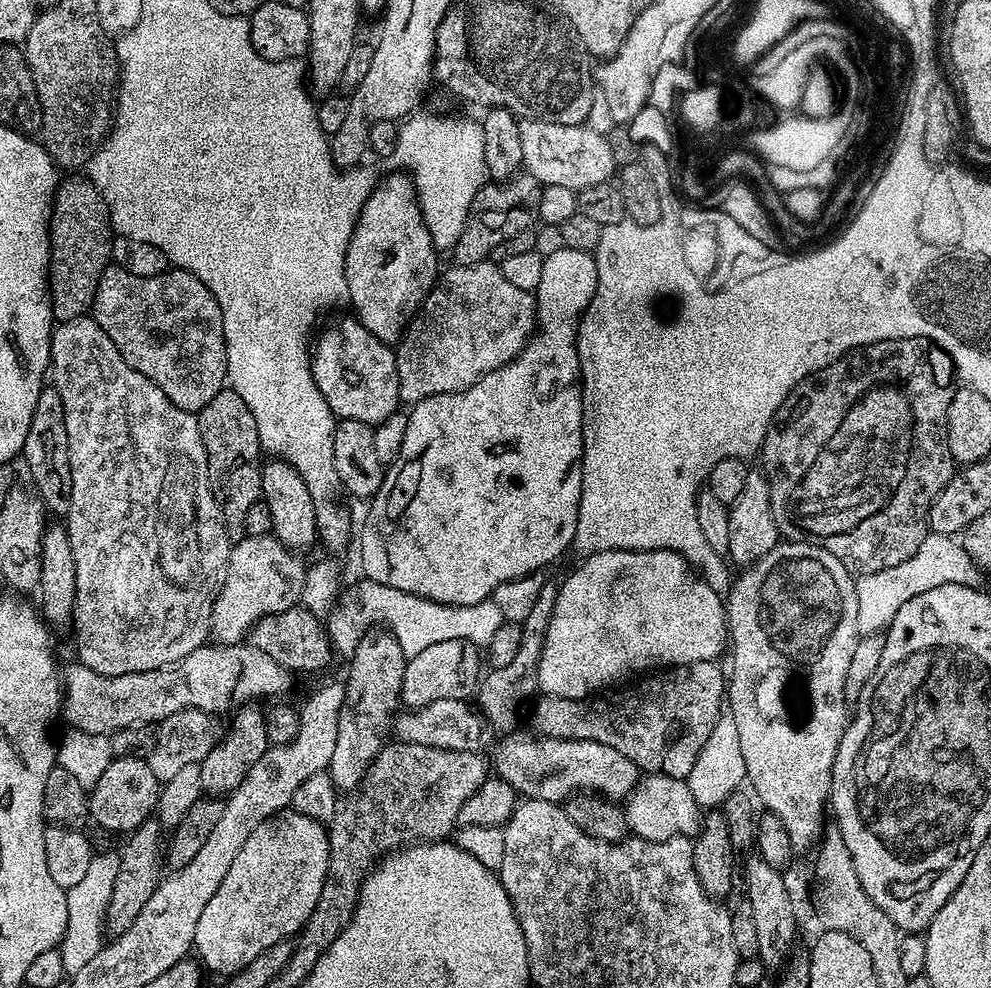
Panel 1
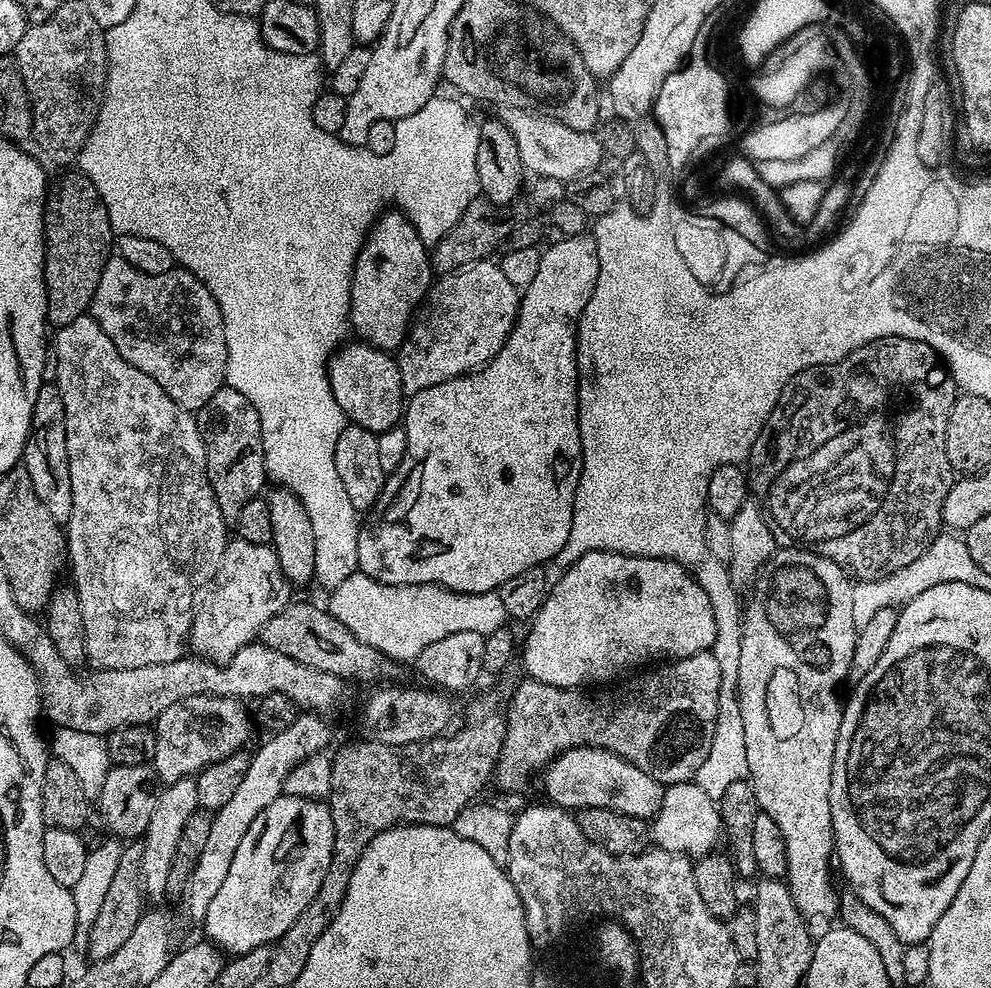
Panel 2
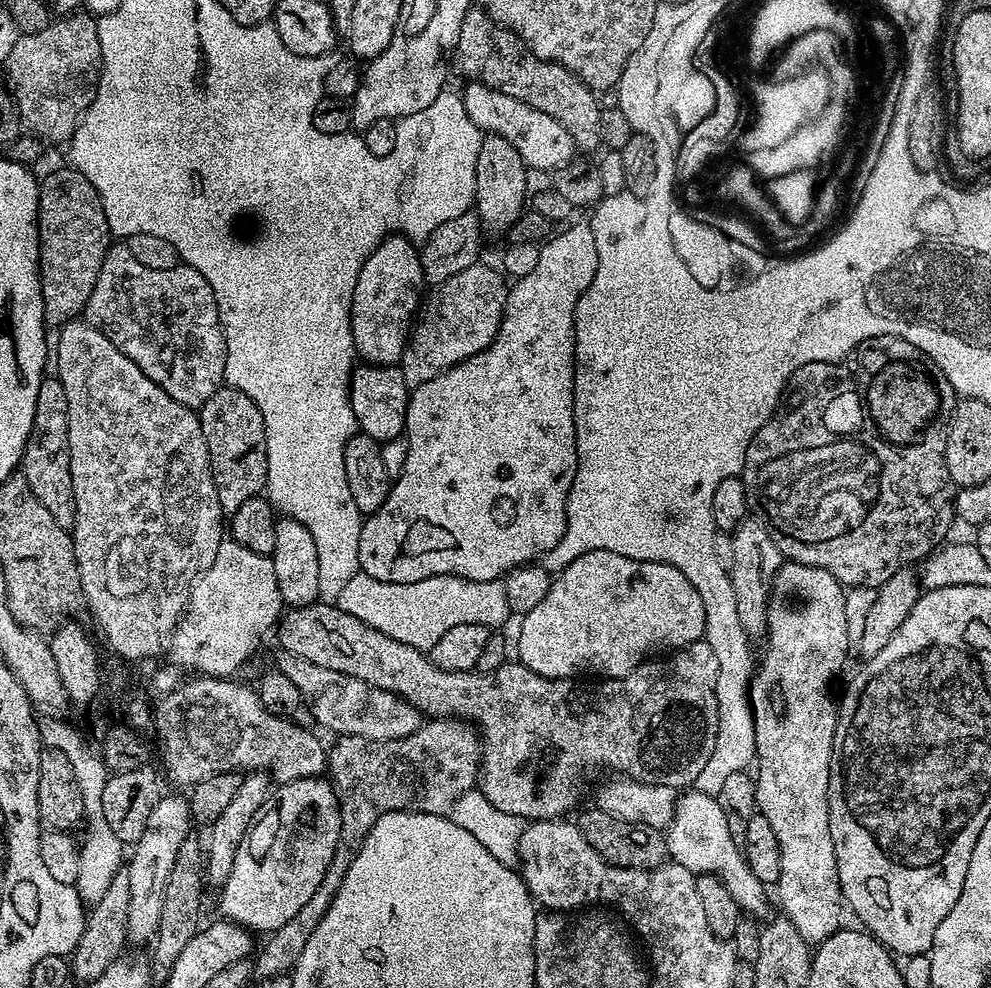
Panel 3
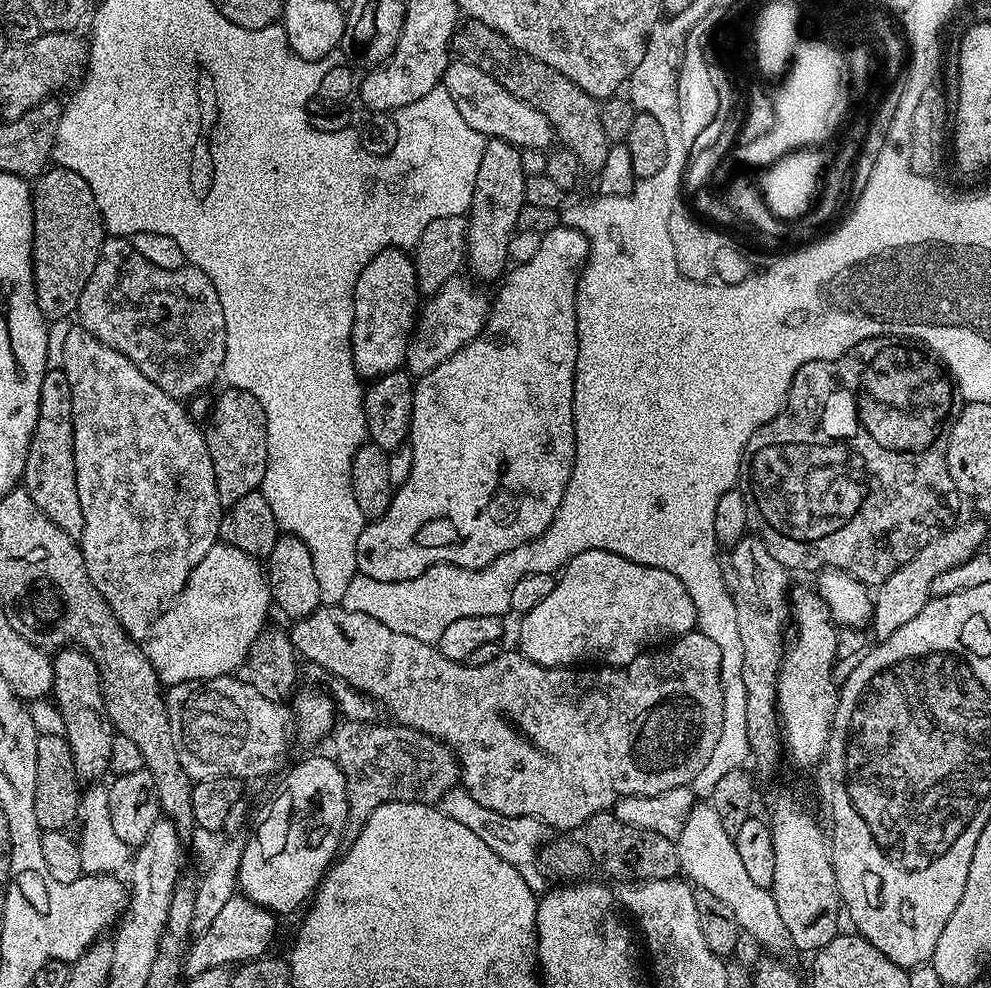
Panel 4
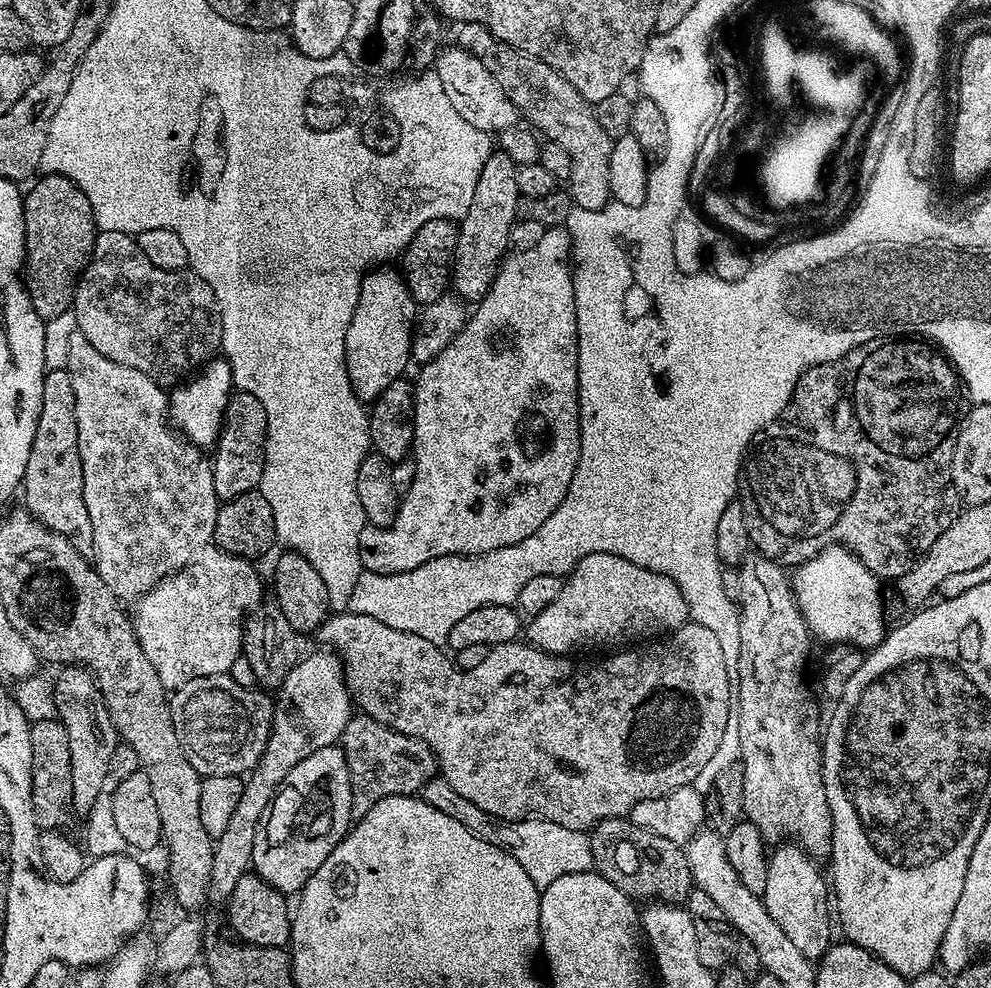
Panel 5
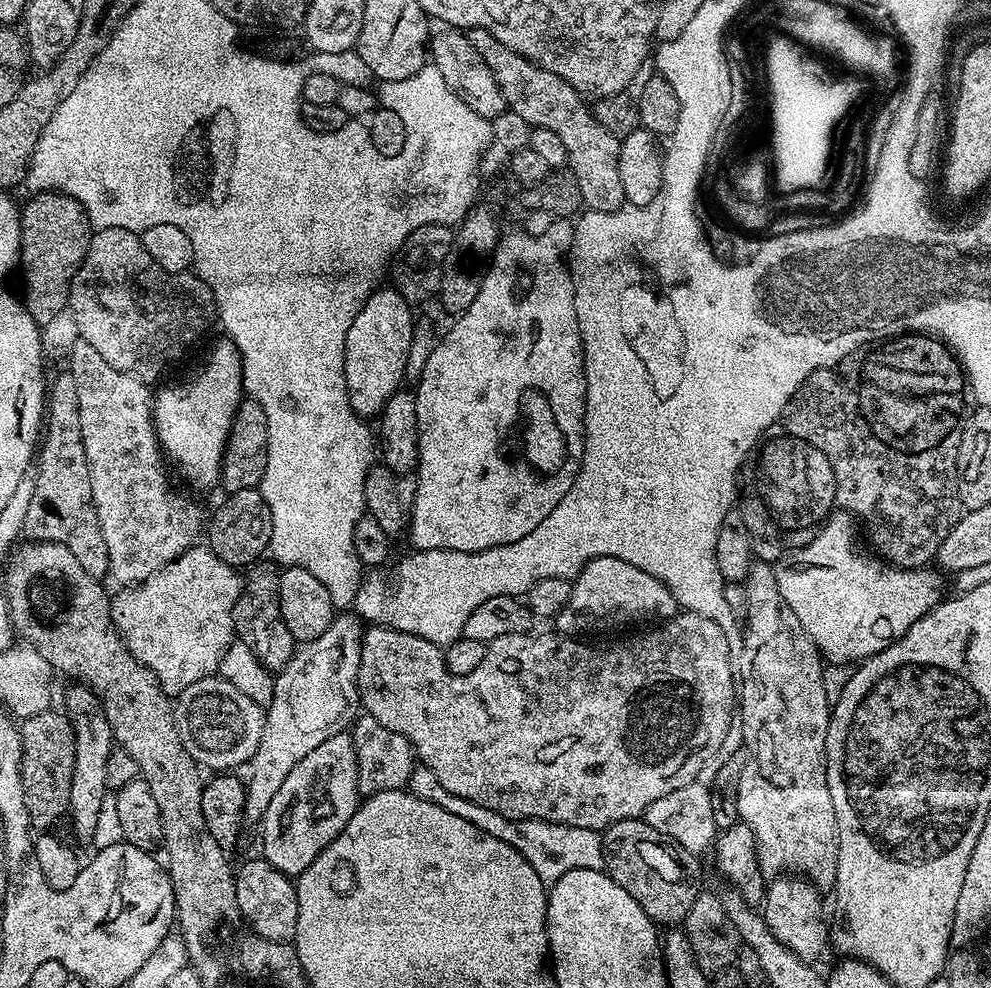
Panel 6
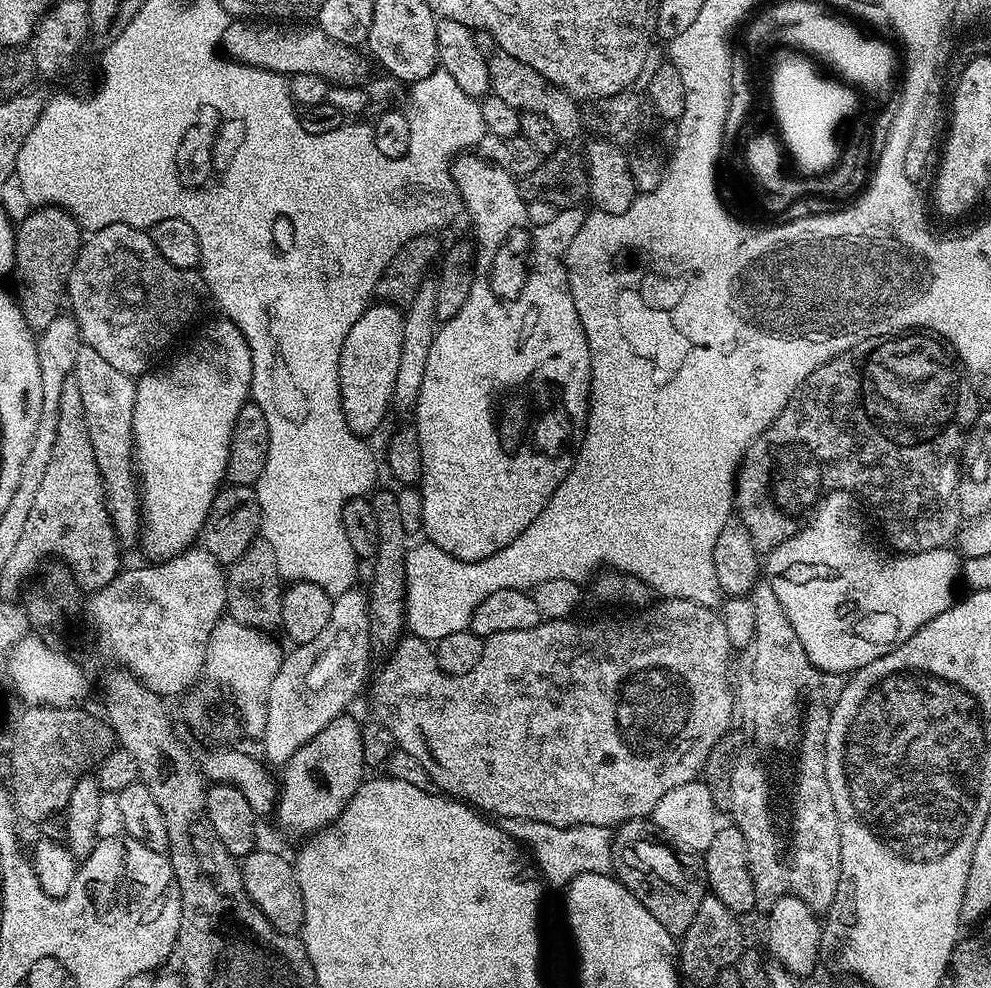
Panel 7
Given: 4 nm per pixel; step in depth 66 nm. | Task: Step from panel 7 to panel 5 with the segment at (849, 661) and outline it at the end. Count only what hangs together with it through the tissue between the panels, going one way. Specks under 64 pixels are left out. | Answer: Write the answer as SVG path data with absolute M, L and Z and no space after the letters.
M829 546L812 560L807 560L791 573L792 595L804 616L809 633L829 645L853 644L871 650L883 642L884 600L880 597L882 581L844 546Z

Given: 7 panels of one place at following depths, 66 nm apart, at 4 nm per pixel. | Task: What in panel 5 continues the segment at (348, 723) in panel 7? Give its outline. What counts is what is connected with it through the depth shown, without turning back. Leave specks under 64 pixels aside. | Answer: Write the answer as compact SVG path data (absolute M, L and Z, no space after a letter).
M336 744L314 750L310 758L302 758L290 774L286 774L276 797L256 829L252 868L270 886L285 894L299 893L310 874L330 858L330 850L338 846L353 823L352 787L346 754Z

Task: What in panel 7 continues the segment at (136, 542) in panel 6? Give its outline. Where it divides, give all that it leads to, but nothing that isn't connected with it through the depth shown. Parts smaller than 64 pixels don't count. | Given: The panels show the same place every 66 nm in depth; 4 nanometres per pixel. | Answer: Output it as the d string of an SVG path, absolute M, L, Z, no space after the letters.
M81 343L78 354L74 358L72 375L78 382L78 394L82 394L82 410L86 418L86 426L90 434L90 446L94 446L94 458L98 462L100 477L104 480L104 495L108 501L108 512L112 516L112 525L116 527L116 535L121 541L128 542L141 535L140 493L138 477L134 467L134 449L132 447L132 415L134 414L134 394L136 380L122 374L122 370L114 370L110 362L104 361L98 353L90 350L90 346Z

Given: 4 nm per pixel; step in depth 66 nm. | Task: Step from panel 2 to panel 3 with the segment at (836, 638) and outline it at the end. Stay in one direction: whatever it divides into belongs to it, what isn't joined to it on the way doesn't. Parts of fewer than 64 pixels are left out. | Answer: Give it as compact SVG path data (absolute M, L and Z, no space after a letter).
M791 562L781 563L776 570L776 577L772 579L772 587L768 598L768 627L766 639L763 641L764 653L759 653L758 663L754 668L754 675L750 685L750 699L752 702L752 717L754 718L754 738L756 739L756 759L754 761L754 777L756 783L756 807L759 815L770 822L770 827L778 838L778 850L782 854L782 874L774 886L774 892L780 895L779 911L790 922L794 922L794 930L802 936L809 946L822 943L839 932L842 927L840 915L846 912L846 905L840 895L840 879L838 878L838 862L834 858L834 838L830 838L830 810L828 809L828 783L830 782L830 762L832 761L832 747L836 733L836 717L838 715L838 700L832 697L832 683L836 675L844 668L844 659L848 656L848 632L850 626L846 622L846 606L844 605L845 585L834 578L824 568L806 566Z

